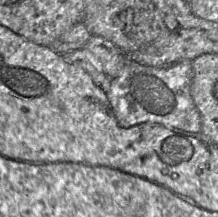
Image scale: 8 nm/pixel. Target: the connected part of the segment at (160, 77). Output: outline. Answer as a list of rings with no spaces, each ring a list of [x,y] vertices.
[[[127,60],[120,74],[117,77],[111,79],[110,89],[109,91],[106,92],[107,98],[109,100],[109,103],[111,105],[113,114],[115,116],[118,125],[123,128],[129,128],[134,125],[142,124],[142,123],[157,123],[170,129],[177,129],[180,131],[184,131],[186,133],[200,134],[201,117],[190,93],[191,75],[192,75],[192,61],[180,61],[167,67],[157,68],[157,67],[150,67],[150,66],[139,64],[137,62]]]

